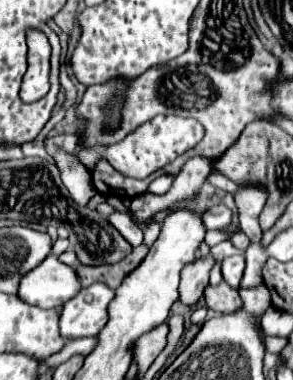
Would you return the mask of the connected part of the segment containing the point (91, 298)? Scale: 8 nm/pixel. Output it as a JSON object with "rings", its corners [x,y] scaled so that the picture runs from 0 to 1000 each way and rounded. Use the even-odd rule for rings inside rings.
{"rings":[[[311,747],[276,758],[263,779],[215,800],[201,858],[215,895],[256,895],[283,884],[331,884],[365,847],[365,800],[392,768],[352,747]]]}

